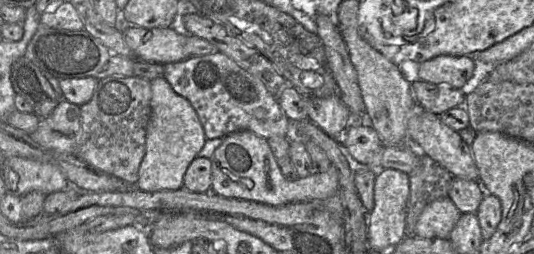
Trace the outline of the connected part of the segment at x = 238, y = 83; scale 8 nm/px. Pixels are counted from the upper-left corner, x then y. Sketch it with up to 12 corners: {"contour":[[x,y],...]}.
{"contour":[[222,52],[163,65],[207,139],[293,137],[258,78]]}

